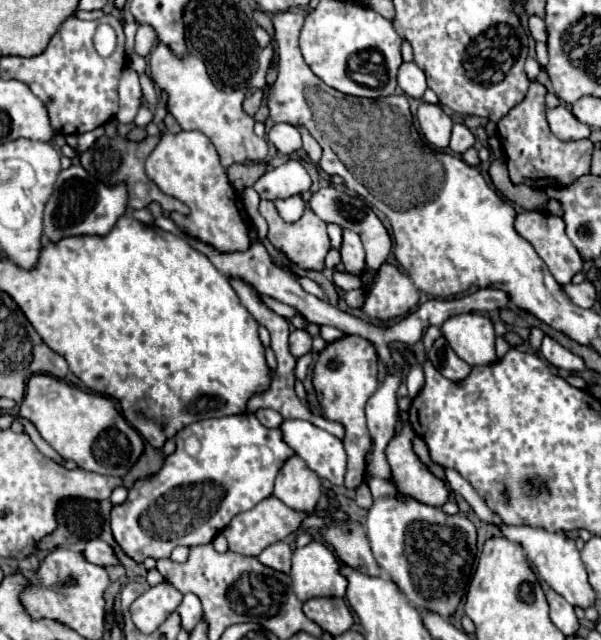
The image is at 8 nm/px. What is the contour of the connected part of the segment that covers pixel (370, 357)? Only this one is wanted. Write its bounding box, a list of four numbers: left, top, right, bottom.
[312,335,378,489]

